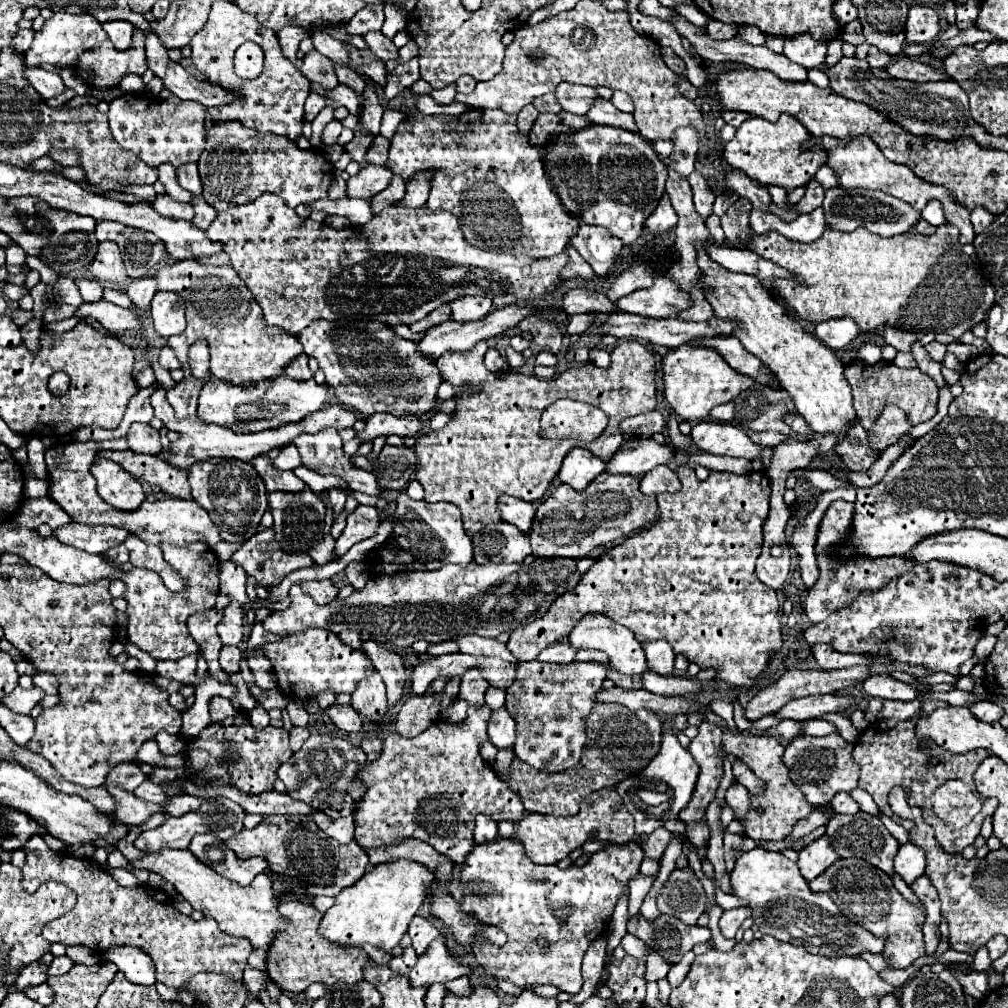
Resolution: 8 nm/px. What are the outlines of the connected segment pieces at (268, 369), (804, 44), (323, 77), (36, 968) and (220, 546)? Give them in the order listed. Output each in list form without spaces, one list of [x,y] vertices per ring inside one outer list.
[[[180,260],[176,264],[164,266],[156,274],[156,280],[158,290],[178,292],[186,300],[188,328],[180,336],[168,338],[168,346],[176,352],[182,364],[186,364],[190,346],[202,338],[210,346],[212,376],[242,384],[284,374],[286,362],[302,354],[302,344],[298,338],[286,334],[278,326],[266,324],[258,302],[254,302],[254,296],[230,266],[206,266],[194,260]]]
[[[800,34],[794,38],[786,38],[784,56],[796,64],[802,64],[804,68],[814,68],[824,62],[826,48],[828,48],[826,42],[816,42],[808,34]]]
[[[312,50],[310,54],[304,56],[300,72],[302,72],[310,82],[318,82],[318,84],[322,84],[324,88],[334,88],[334,86],[338,86],[338,78],[336,78],[336,72],[334,72],[334,64],[332,64],[326,56],[318,54],[316,50]]]
[[[34,962],[34,964],[26,966],[18,976],[16,990],[26,990],[28,986],[38,986],[38,984],[46,982],[46,978],[48,978],[46,972],[48,972],[48,966],[40,964],[40,962]]]
[[[218,542],[216,546],[214,546],[214,554],[224,562],[224,560],[228,560],[232,554],[234,554],[234,550],[238,550],[238,546],[234,546],[234,544],[228,544],[228,542]]]

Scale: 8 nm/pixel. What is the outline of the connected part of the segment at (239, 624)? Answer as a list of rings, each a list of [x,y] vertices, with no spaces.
[[[230,602],[226,608],[224,608],[224,618],[222,622],[218,624],[218,634],[220,634],[220,640],[222,644],[226,646],[238,646],[244,632],[244,614],[246,610],[242,608],[240,602]]]

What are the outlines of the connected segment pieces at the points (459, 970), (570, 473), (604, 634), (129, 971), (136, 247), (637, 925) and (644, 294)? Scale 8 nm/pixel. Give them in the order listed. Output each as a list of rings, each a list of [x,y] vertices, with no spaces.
[[[438,936],[430,942],[428,950],[418,958],[416,966],[410,970],[410,982],[414,986],[430,986],[434,982],[446,984],[450,980],[470,976],[472,966],[460,964],[448,950],[446,938]]]
[[[574,448],[564,458],[562,468],[558,472],[560,482],[572,486],[576,492],[582,492],[588,488],[588,484],[606,470],[606,462],[594,456],[586,448]]]
[[[592,614],[588,618],[584,618],[582,622],[578,622],[578,626],[570,632],[568,636],[568,642],[574,646],[574,648],[594,648],[594,650],[602,650],[608,654],[610,658],[610,668],[622,672],[622,674],[628,674],[628,676],[634,676],[634,674],[644,674],[648,672],[648,664],[646,664],[646,656],[644,656],[644,650],[640,646],[640,642],[634,638],[634,634],[612,622],[608,616],[602,616],[602,614]]]
[[[110,946],[102,952],[102,958],[108,962],[114,962],[118,970],[132,982],[142,986],[154,986],[156,974],[154,974],[154,962],[152,958],[136,946]]]
[[[98,222],[98,240],[106,238],[112,238],[118,244],[130,278],[148,276],[166,252],[162,242],[150,244],[148,232],[122,226],[120,222]]]
[[[640,914],[630,918],[628,932],[640,938],[644,944],[652,946],[668,962],[676,964],[680,958],[692,950],[698,942],[710,940],[710,930],[702,926],[686,926],[670,916],[658,916],[654,922],[646,922]]]
[[[668,276],[656,278],[652,288],[636,290],[618,300],[618,308],[646,318],[670,318],[692,306],[692,298]]]

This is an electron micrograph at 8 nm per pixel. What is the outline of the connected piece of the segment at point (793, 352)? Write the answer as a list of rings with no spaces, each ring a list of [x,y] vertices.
[[[700,242],[696,262],[702,272],[702,290],[706,300],[712,304],[714,314],[736,322],[734,336],[738,336],[750,354],[758,356],[770,370],[774,370],[782,388],[792,394],[798,414],[814,432],[832,432],[842,440],[856,422],[856,410],[850,384],[844,378],[844,364],[838,356],[814,334],[804,330],[792,316],[788,316],[782,300],[778,300],[758,278],[734,274],[718,266]]]

